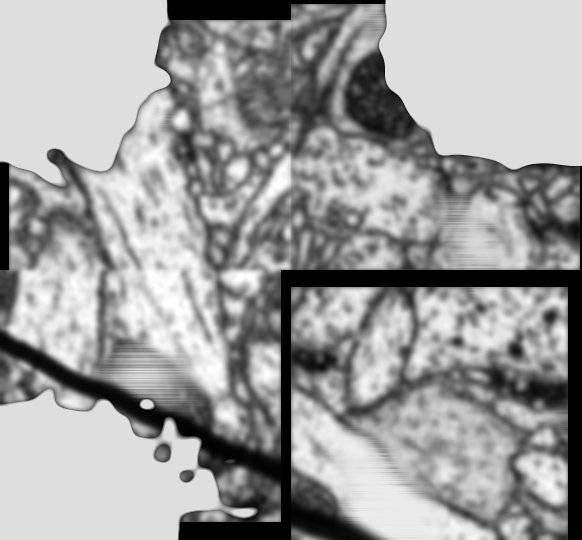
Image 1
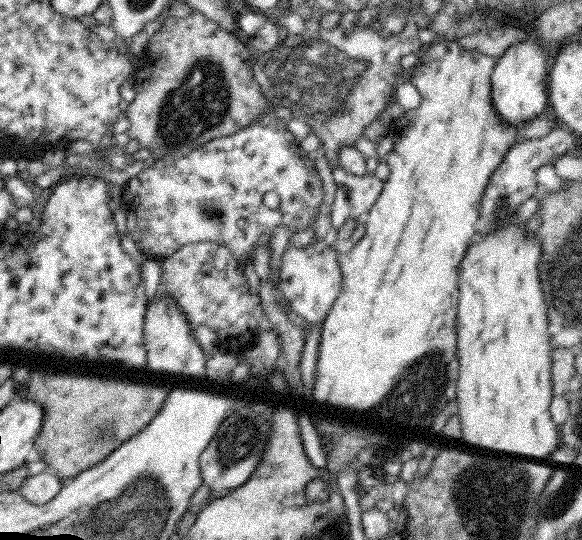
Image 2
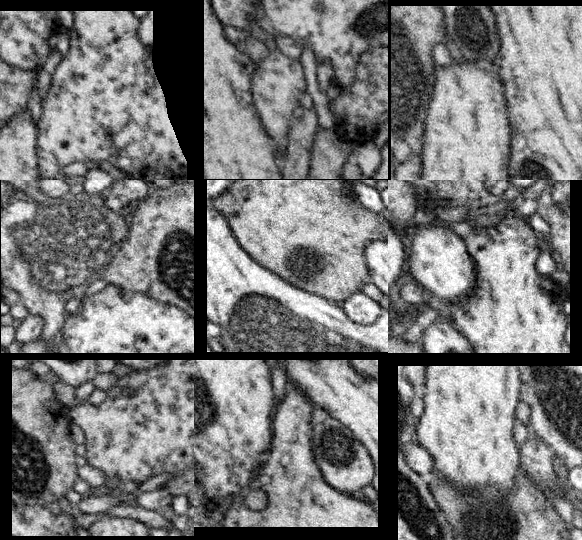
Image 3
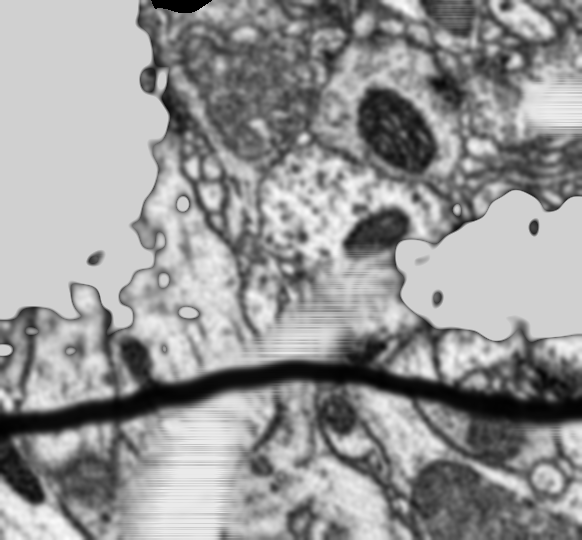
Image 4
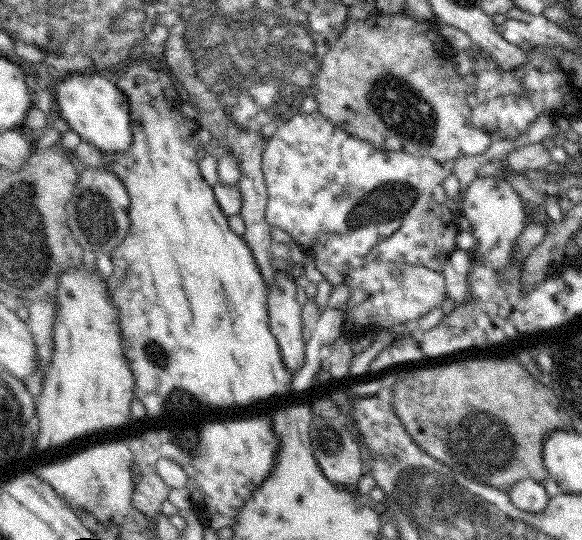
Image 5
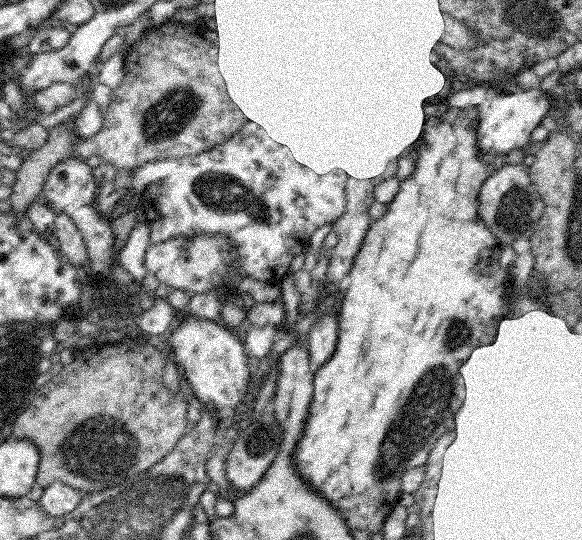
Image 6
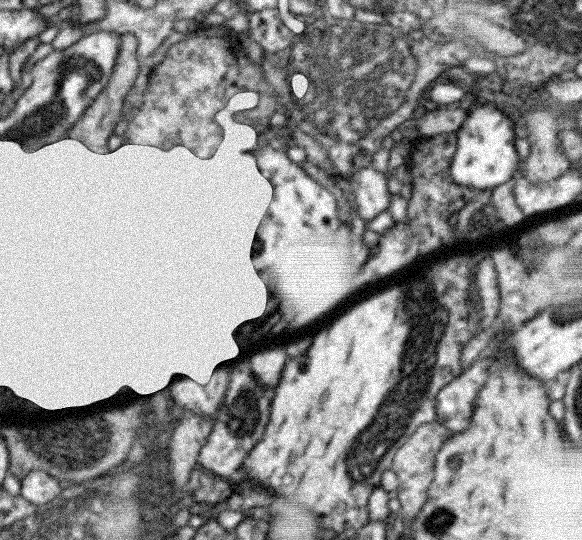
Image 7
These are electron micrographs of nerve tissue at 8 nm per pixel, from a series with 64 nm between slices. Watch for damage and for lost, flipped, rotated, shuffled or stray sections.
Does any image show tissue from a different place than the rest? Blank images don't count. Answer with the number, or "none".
none

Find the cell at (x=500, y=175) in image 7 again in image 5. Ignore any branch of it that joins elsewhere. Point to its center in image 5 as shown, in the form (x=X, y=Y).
(x=92, y=104)

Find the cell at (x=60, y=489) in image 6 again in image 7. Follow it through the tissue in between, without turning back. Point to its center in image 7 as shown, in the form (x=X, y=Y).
(x=36, y=487)

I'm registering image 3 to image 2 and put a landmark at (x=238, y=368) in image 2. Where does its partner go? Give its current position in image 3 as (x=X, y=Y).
(x=348, y=161)

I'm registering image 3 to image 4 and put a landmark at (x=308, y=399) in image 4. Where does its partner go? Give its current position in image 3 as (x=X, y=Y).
(x=305, y=430)

